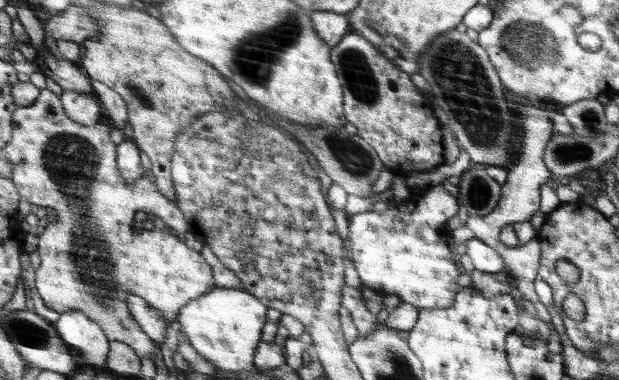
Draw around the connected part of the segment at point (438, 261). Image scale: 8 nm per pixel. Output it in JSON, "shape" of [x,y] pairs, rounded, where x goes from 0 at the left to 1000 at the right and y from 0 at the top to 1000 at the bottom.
{"shape":[[[711,484],[654,532],[635,526],[617,558],[564,568],[557,584],[564,592],[565,682],[585,745],[619,776],[638,771],[675,813],[721,811],[735,797],[742,713],[725,650],[709,634],[709,597],[735,561],[735,518]]]}

